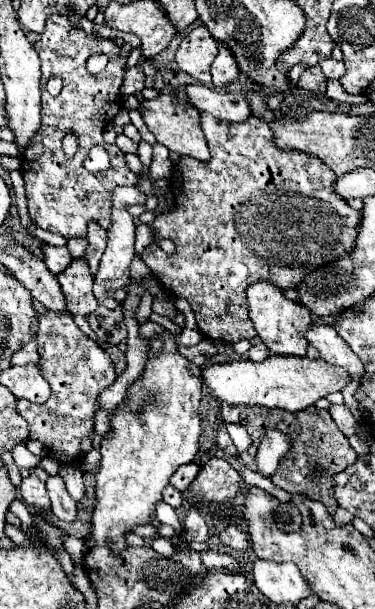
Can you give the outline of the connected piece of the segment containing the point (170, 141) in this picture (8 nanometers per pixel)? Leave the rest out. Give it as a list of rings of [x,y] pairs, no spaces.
[[[162,92],[158,98],[154,100],[144,100],[142,102],[142,118],[146,122],[146,126],[150,128],[150,132],[156,136],[156,140],[160,144],[164,144],[168,150],[174,150],[180,156],[192,156],[196,160],[206,162],[210,158],[210,150],[200,126],[200,112],[196,108],[192,108],[190,102],[186,100],[178,100],[178,96],[174,92]]]

